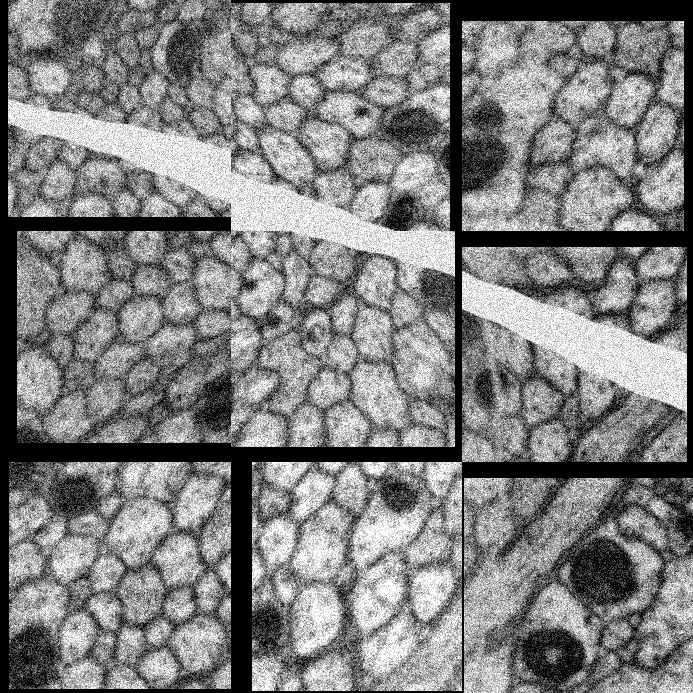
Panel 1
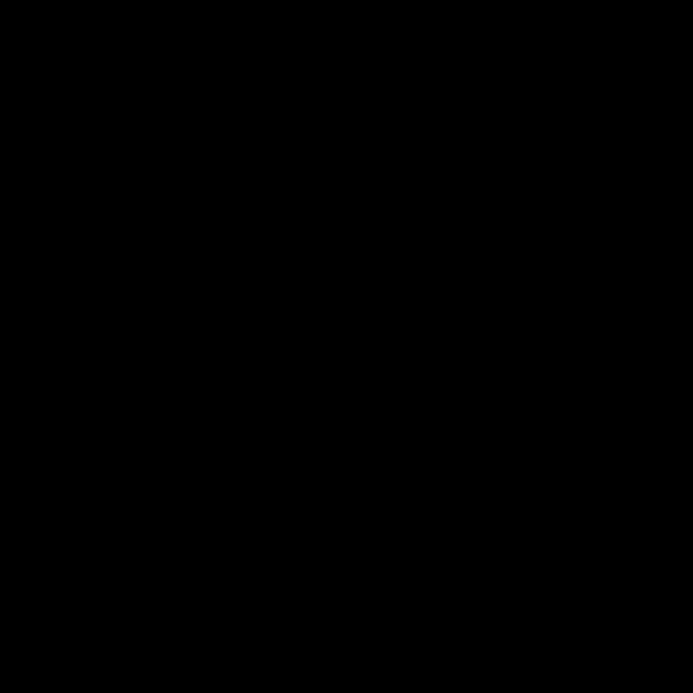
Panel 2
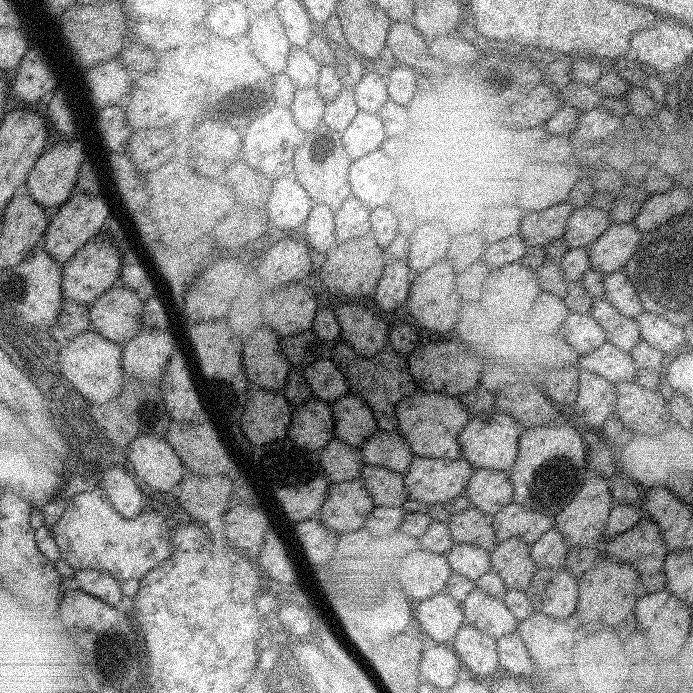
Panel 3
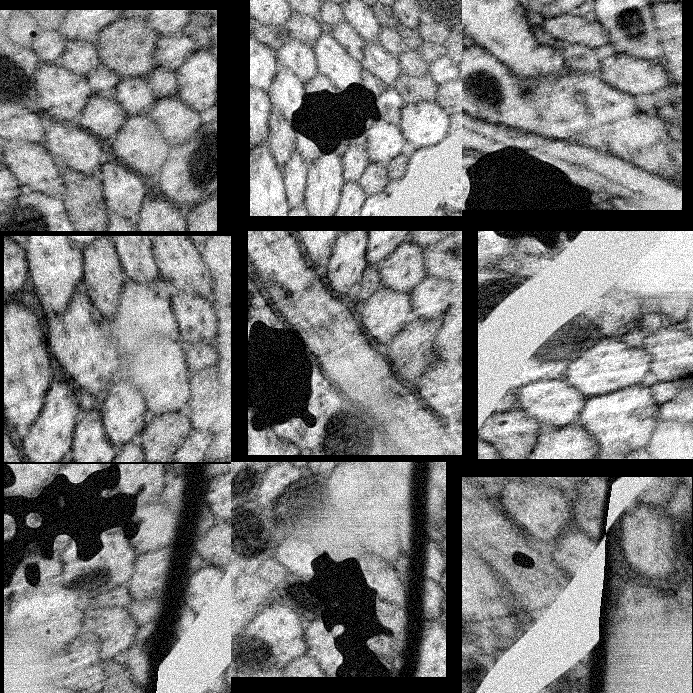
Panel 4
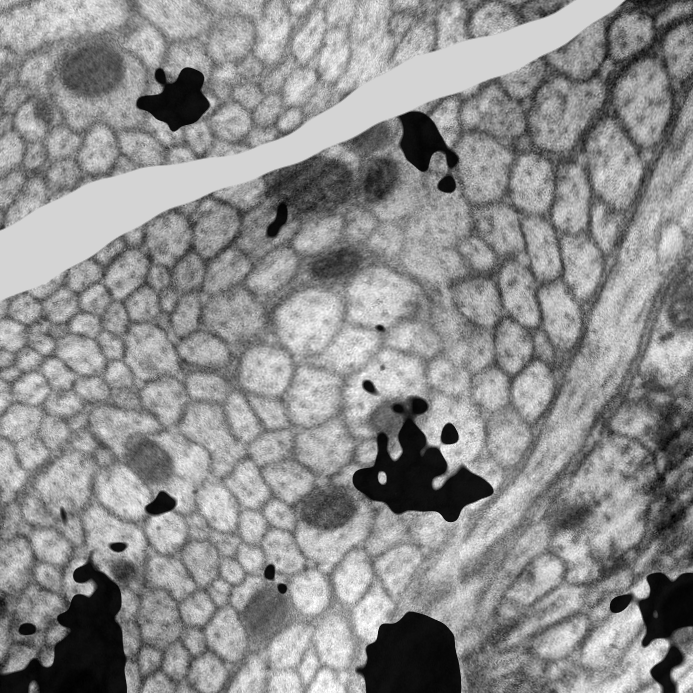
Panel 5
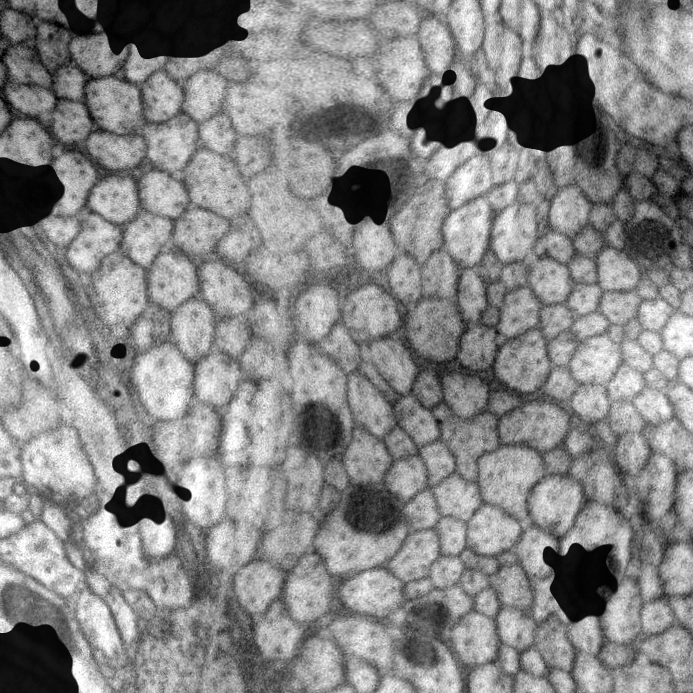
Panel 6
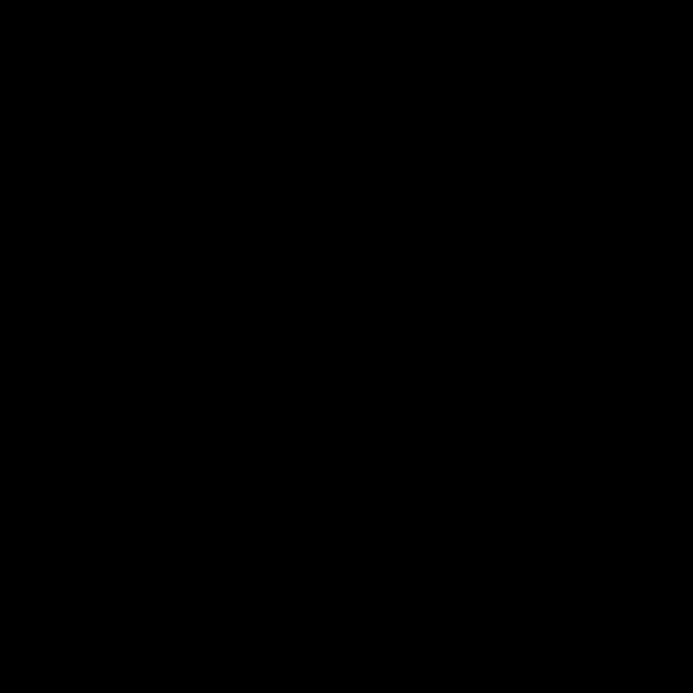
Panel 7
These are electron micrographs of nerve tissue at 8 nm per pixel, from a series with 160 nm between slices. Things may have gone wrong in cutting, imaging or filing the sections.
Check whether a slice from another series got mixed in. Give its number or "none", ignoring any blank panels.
none

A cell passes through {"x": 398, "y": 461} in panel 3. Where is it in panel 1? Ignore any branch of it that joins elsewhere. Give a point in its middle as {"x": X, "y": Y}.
{"x": 305, "y": 437}

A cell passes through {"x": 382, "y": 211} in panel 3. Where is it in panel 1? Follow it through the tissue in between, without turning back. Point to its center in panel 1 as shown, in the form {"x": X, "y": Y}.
{"x": 296, "y": 270}

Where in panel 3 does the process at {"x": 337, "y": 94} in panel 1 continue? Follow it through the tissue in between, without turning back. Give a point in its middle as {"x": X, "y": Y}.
{"x": 367, "y": 132}

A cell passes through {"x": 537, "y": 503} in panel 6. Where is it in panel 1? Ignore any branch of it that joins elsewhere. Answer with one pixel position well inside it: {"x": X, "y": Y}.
{"x": 158, "y": 468}

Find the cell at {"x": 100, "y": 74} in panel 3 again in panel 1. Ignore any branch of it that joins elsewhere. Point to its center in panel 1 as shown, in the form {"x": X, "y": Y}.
{"x": 632, "y": 95}

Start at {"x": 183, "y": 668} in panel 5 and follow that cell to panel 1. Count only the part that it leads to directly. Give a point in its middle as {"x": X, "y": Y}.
{"x": 129, "y": 644}

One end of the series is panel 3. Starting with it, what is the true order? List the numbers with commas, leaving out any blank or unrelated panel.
3, 6, 5, 4, 1

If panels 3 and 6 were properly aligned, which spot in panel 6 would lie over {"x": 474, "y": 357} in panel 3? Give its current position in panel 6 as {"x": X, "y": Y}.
{"x": 554, "y": 413}

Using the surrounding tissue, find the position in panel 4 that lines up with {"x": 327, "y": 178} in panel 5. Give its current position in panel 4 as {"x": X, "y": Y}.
{"x": 284, "y": 504}

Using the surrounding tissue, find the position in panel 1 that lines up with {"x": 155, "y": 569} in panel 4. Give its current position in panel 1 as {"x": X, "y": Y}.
{"x": 382, "y": 385}

